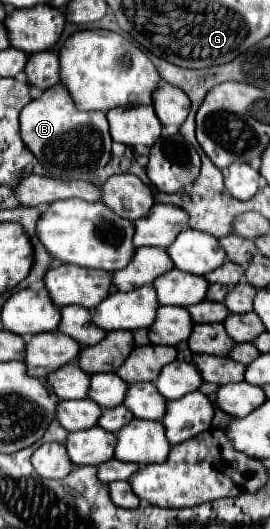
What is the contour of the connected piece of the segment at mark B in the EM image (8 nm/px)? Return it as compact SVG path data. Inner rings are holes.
M55 84L39 98L33 98L23 106L21 116L21 140L39 160L39 164L53 176L63 180L79 178L81 174L103 168L111 158L109 124L103 112L81 112L75 108L67 88Z

